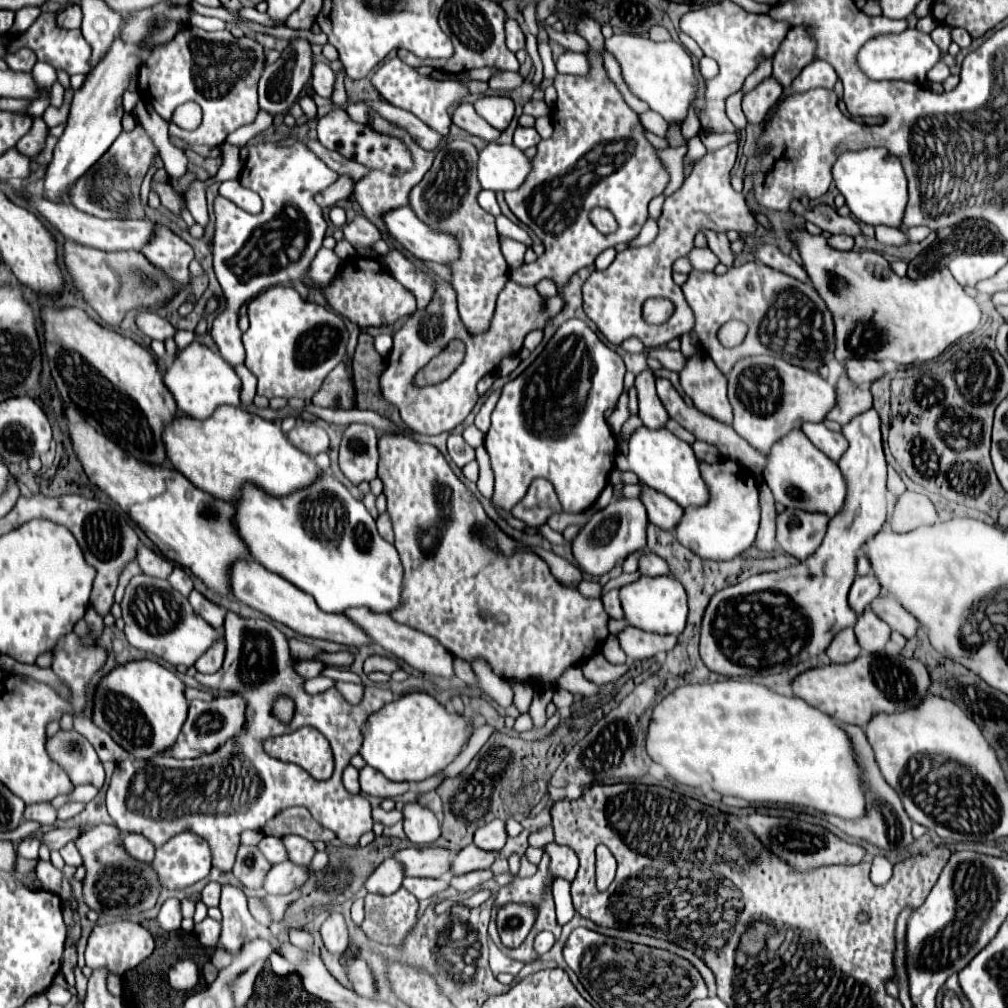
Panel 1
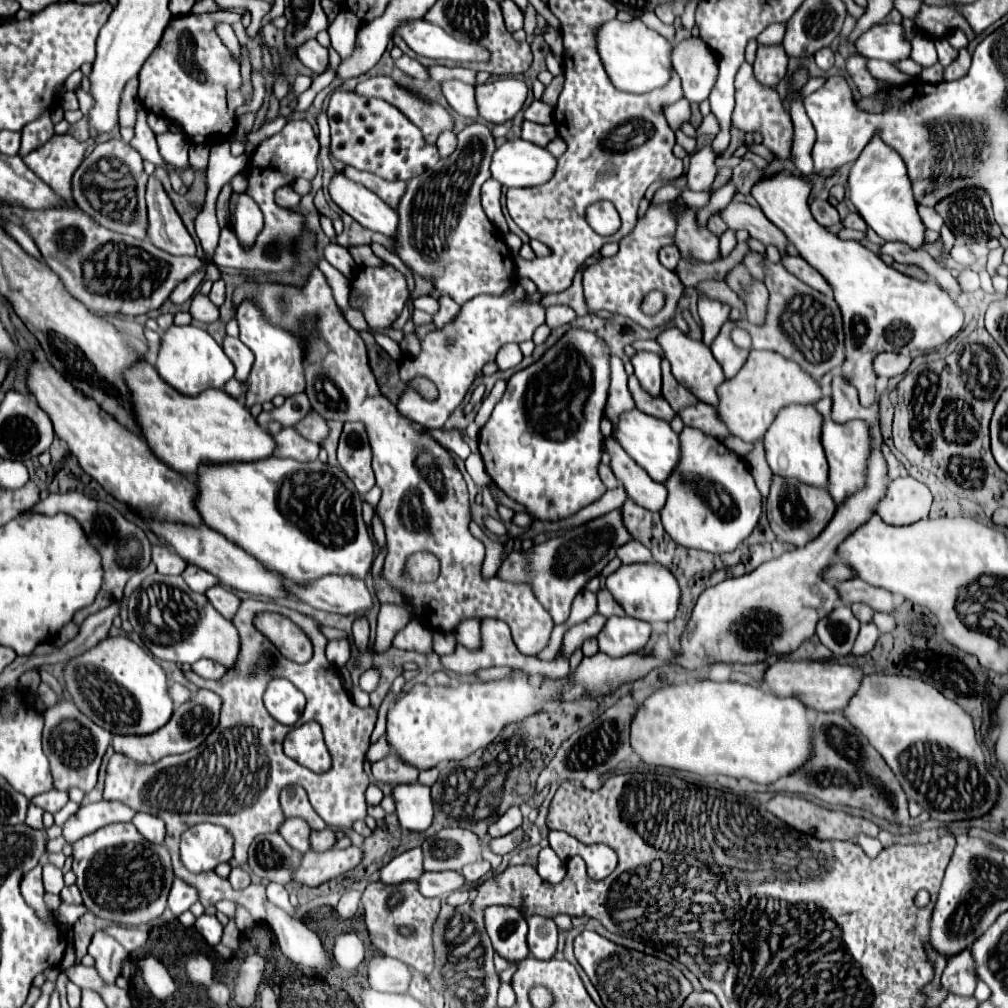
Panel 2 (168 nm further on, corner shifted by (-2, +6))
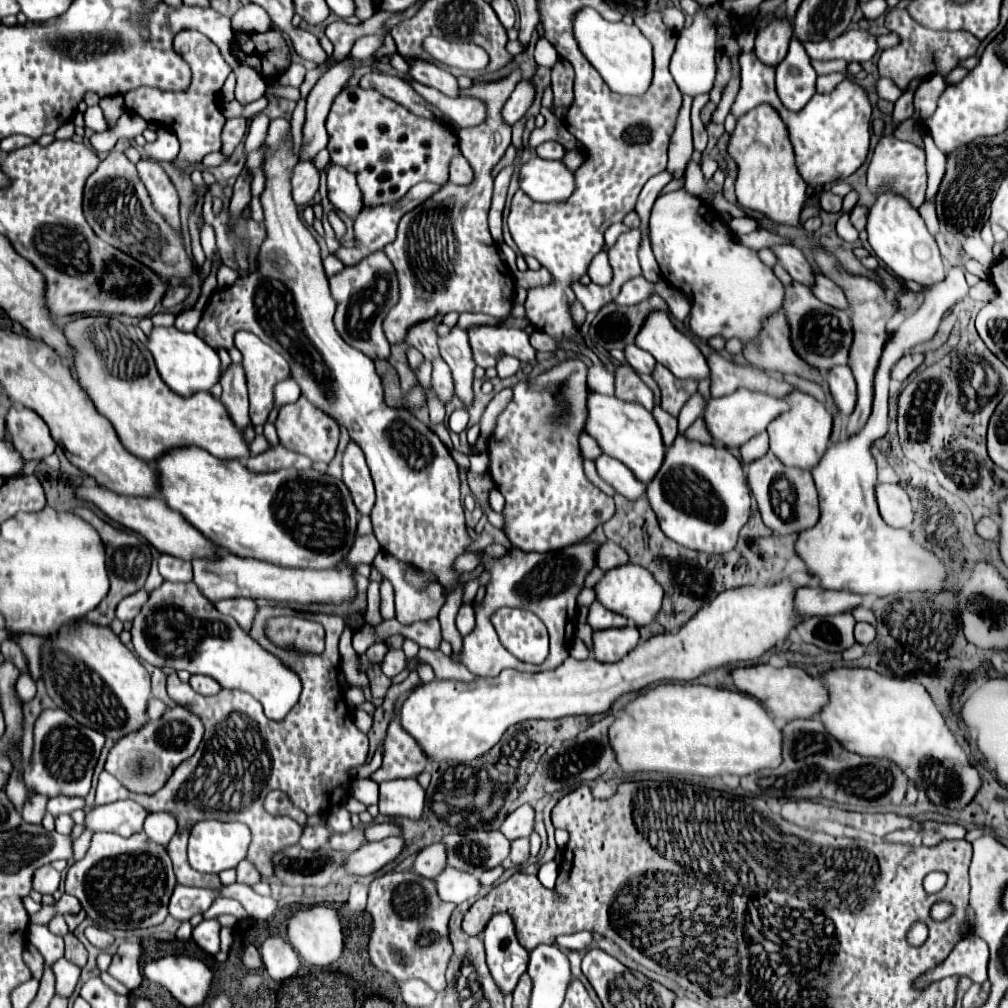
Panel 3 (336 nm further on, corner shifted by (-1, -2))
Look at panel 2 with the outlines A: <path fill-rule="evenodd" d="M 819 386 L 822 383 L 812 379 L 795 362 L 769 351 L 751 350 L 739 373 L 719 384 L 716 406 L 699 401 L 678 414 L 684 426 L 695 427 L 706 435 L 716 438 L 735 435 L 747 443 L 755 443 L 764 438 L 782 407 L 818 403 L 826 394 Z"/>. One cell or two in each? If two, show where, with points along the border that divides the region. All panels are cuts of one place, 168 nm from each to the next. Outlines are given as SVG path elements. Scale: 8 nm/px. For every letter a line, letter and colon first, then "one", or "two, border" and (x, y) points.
A: two, border (715, 406), (718, 418), (730, 434)

